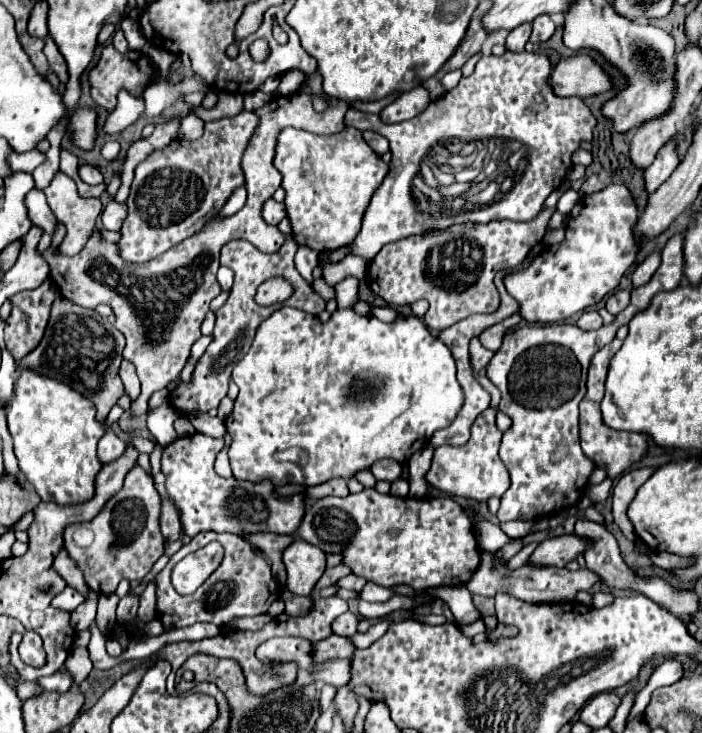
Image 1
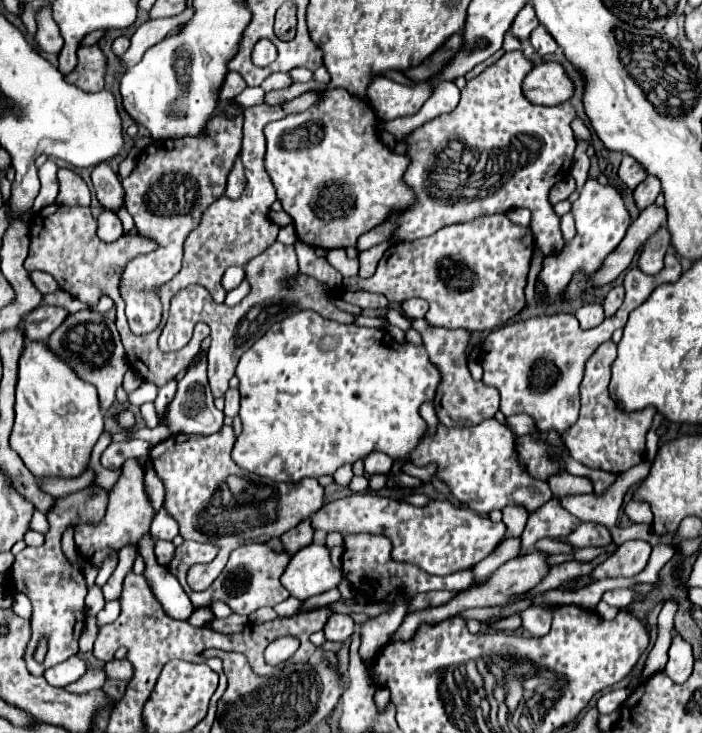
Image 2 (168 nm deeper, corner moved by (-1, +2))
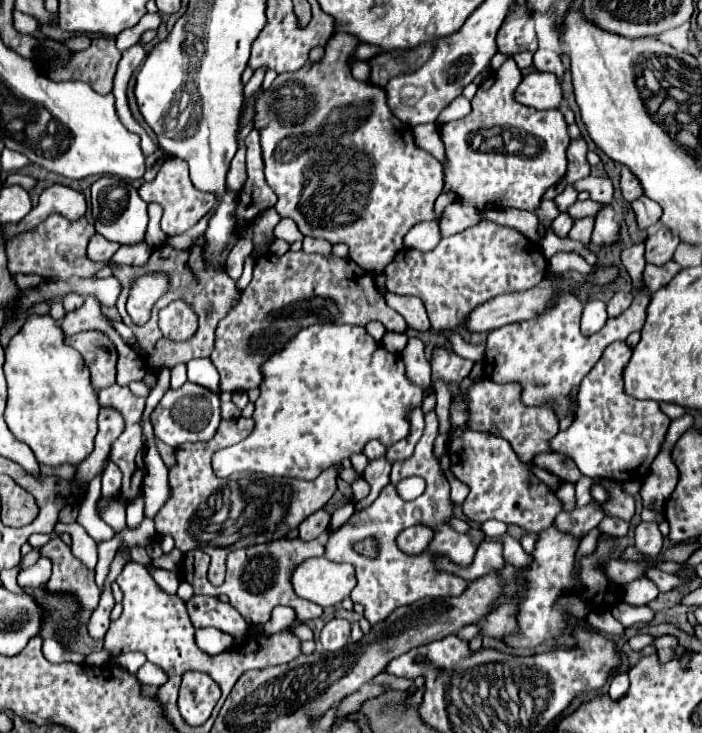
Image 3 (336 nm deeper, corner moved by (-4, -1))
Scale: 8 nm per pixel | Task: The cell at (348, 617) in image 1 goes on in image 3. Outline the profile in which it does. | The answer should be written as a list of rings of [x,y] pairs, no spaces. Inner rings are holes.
[[[333,619],[321,631],[321,645],[325,651],[337,651],[347,645],[351,625],[347,619]]]

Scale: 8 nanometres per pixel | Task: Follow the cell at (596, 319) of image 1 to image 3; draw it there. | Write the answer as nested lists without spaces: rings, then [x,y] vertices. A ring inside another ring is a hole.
[[[589,301],[583,309],[583,319],[581,319],[581,333],[585,337],[597,333],[607,321],[607,311],[603,301]]]

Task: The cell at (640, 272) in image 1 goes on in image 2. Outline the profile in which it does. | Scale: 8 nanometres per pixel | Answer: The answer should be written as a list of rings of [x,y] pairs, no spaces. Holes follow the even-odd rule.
[[[662,224],[642,246],[640,250],[640,258],[638,258],[638,266],[642,272],[646,274],[658,274],[664,266],[664,256],[666,250],[670,246],[670,232],[666,230],[666,226]]]

